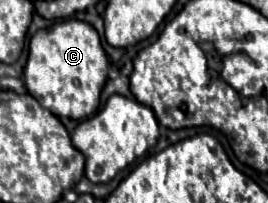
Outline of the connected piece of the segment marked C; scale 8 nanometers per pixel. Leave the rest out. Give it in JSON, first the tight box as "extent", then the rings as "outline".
{"extent":[23,20,109,120],"outline":[[[61,20],[51,28],[39,30],[29,42],[29,58],[23,72],[27,92],[55,116],[73,120],[89,118],[97,106],[107,82],[109,60],[103,52],[97,30],[79,20]]]}

